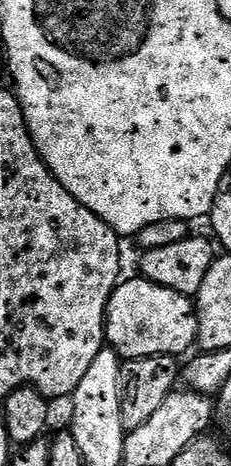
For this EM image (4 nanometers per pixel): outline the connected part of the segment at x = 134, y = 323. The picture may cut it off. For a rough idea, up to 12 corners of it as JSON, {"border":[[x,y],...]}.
{"border":[[142,276],[120,280],[105,341],[124,361],[196,344],[196,302]]}

